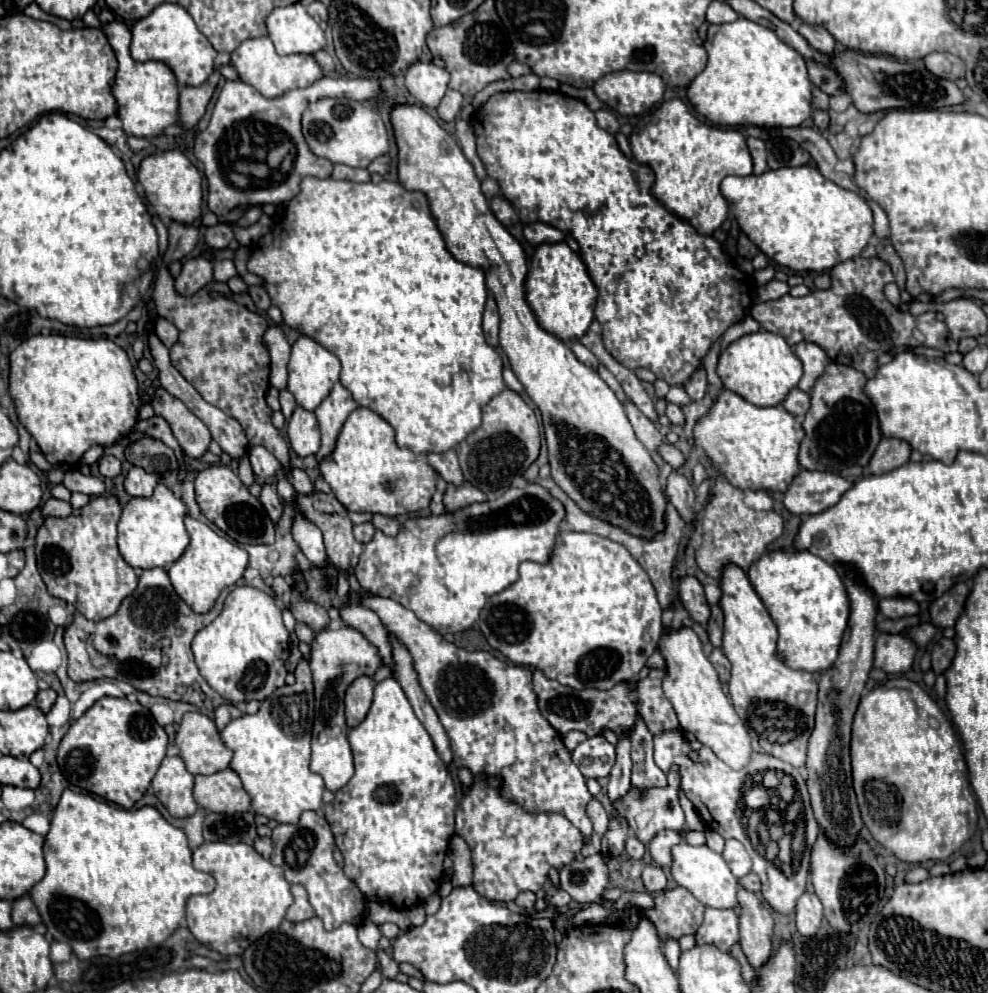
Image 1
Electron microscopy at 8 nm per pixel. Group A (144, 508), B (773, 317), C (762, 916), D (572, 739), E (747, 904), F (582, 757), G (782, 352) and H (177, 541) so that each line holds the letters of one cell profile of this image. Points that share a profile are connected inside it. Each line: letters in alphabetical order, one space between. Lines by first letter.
A H
B
C E
D
F
G

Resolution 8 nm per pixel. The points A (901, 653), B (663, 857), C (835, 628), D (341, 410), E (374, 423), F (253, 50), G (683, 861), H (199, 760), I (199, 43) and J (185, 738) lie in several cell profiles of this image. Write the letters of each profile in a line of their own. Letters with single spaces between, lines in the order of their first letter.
A
B
C
D
E
F
G
H J
I

